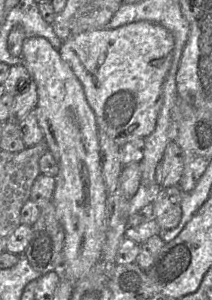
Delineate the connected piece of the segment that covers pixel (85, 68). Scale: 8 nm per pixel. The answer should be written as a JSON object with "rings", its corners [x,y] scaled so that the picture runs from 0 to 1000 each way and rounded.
{"rings":[[[651,70],[552,93],[462,93],[373,110],[292,140],[283,183],[382,273],[410,337],[434,360],[467,443],[495,443],[557,483],[604,463],[689,457],[736,420],[755,363],[764,287],[821,180],[821,123],[745,77]]]}

